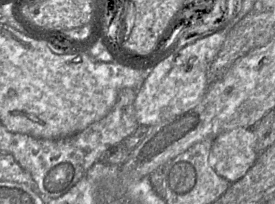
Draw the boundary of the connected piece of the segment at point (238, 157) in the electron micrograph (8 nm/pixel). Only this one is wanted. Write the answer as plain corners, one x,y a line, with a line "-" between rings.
237,127
220,133
213,140
212,167
230,183
241,179
257,157
254,128

